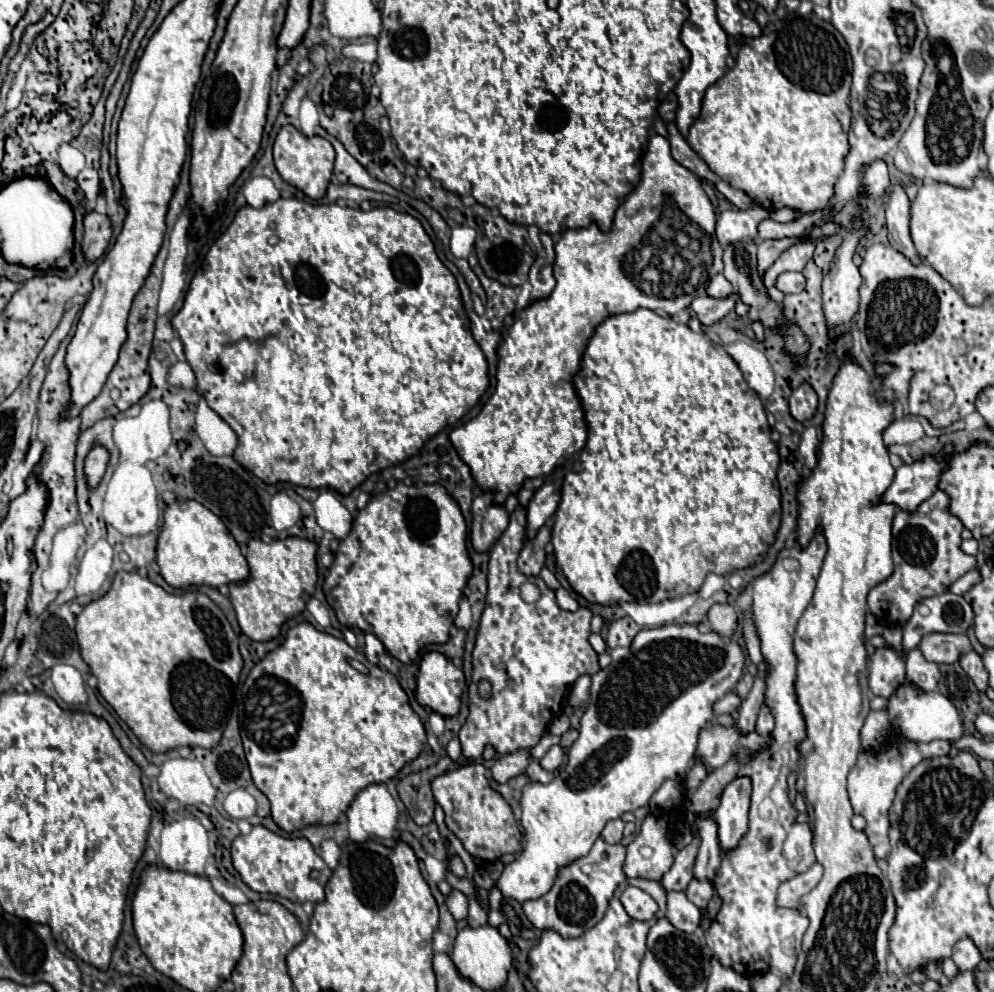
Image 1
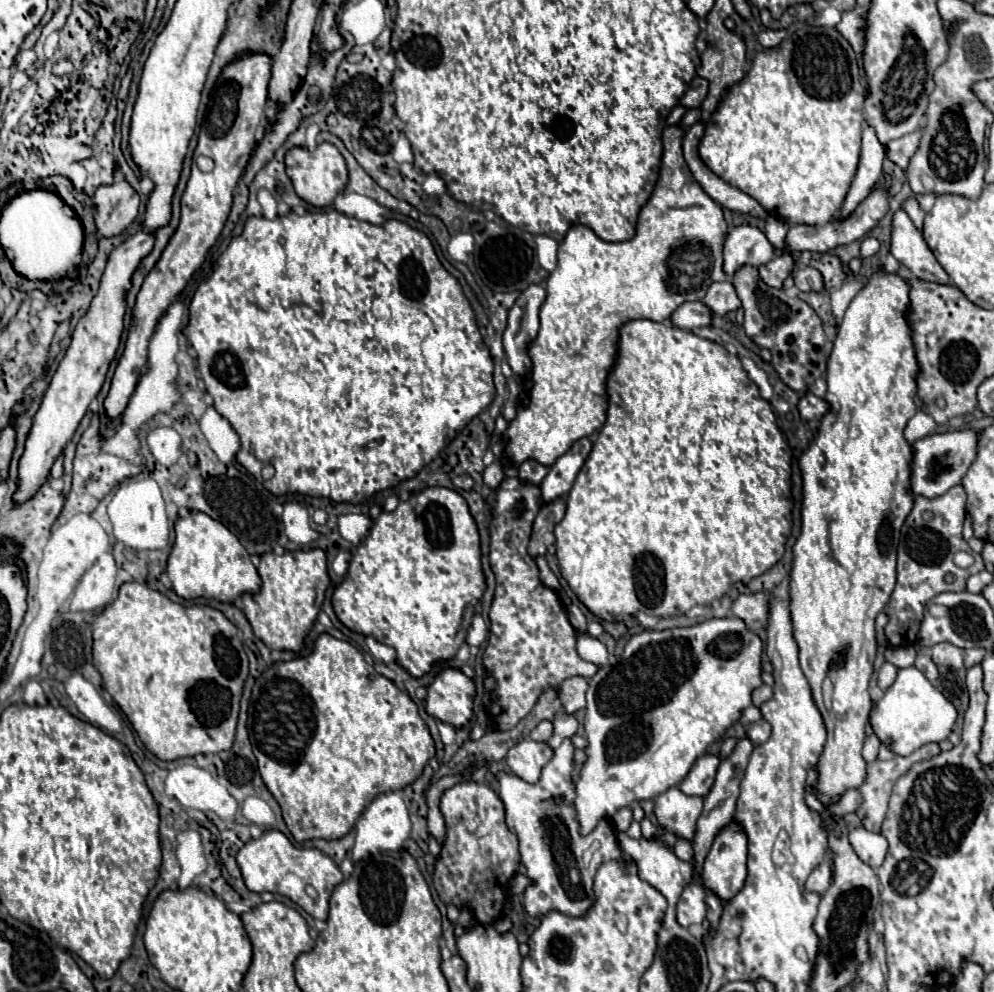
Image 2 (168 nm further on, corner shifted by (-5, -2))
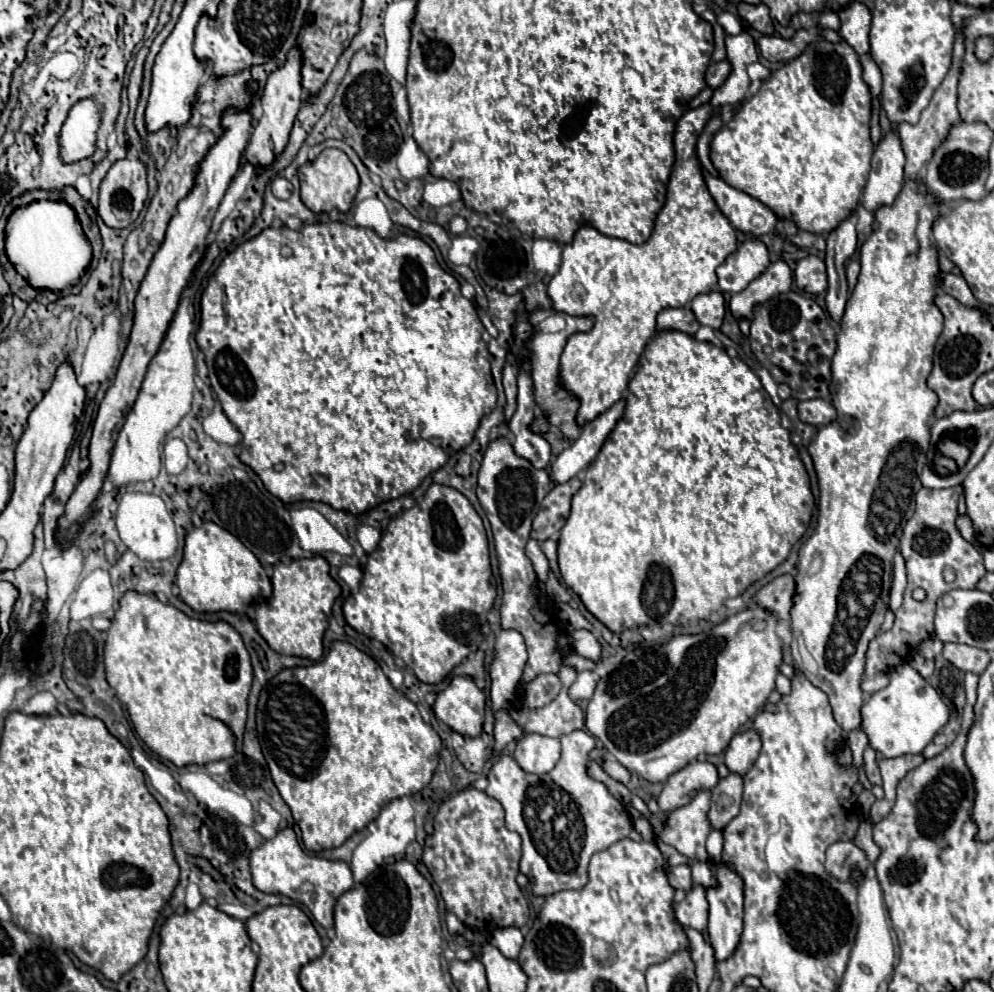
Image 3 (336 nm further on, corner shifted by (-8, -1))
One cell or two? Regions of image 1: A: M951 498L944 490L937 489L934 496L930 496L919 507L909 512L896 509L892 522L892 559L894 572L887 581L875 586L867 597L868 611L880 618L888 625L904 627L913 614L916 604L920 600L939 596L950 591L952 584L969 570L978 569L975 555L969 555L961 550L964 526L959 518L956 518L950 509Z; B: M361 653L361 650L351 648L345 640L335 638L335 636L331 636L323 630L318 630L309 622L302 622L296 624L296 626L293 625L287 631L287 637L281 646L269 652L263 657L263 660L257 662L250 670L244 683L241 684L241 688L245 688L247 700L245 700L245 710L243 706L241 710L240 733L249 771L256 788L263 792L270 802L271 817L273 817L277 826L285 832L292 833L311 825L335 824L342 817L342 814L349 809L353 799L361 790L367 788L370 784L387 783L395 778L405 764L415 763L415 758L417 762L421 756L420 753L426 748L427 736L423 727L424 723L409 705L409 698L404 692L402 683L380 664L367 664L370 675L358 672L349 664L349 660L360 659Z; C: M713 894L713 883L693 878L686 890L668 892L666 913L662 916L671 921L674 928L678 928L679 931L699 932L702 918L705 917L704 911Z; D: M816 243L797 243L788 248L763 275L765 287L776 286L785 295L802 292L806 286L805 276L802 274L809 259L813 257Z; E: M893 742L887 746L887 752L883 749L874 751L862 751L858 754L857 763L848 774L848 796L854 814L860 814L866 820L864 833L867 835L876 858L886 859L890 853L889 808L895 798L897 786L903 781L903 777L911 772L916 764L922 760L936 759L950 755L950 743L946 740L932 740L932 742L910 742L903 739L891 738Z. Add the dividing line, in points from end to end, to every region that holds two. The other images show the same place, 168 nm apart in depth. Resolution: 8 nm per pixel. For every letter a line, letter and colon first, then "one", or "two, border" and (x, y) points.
A: one
B: one
C: two, border (684, 890), (686, 895), (703, 912)
D: two, border (801, 271), (783, 271), (777, 277), (776, 285)
E: one

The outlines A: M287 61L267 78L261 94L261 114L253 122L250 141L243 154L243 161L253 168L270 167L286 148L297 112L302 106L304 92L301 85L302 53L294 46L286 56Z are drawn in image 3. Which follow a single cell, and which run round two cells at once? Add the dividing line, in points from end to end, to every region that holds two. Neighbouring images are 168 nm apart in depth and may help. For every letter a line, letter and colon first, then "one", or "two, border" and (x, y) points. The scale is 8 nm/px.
A: one

